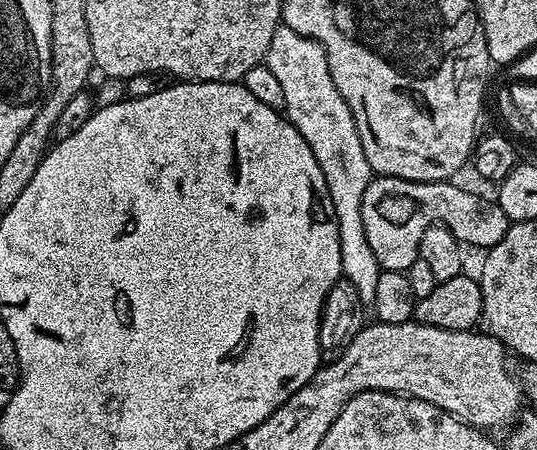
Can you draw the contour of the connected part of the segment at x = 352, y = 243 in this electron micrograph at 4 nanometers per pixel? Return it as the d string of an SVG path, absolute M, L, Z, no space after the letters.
M277 26L274 40L270 40L266 64L280 81L282 93L286 96L283 113L302 140L310 144L310 152L314 152L314 160L318 160L322 176L326 176L326 188L330 188L338 224L340 273L357 290L362 304L370 306L383 269L374 258L362 224L362 196L374 175L370 164L366 164L366 152L362 152L362 140L358 136L354 116L346 100L342 100L342 92L334 88L324 47L314 39L294 32L294 28L289 26Z

